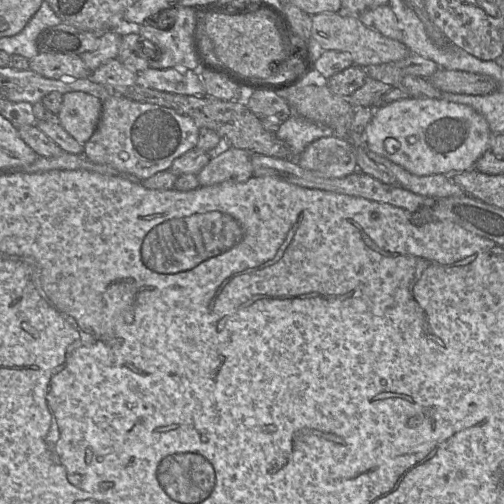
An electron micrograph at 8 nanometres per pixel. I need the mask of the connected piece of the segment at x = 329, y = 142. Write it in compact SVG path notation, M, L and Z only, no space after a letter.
M337 136L313 141L295 160L302 168L327 178L343 178L358 170L354 146Z

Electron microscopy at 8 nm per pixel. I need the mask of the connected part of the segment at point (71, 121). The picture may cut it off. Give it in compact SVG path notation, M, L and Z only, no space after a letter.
M74 91L63 94L57 114L59 124L84 145L95 132L102 114L102 100L91 94Z

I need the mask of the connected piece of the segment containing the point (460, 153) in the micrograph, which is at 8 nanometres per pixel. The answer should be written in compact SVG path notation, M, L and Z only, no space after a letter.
M409 97L375 107L374 115L363 132L370 150L417 176L452 175L474 168L476 161L488 149L492 136L486 119L472 107L428 97Z

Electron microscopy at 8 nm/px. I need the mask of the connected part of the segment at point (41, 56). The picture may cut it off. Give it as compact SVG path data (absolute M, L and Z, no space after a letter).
M38 53L30 60L29 69L46 78L84 79L91 75L80 55Z

